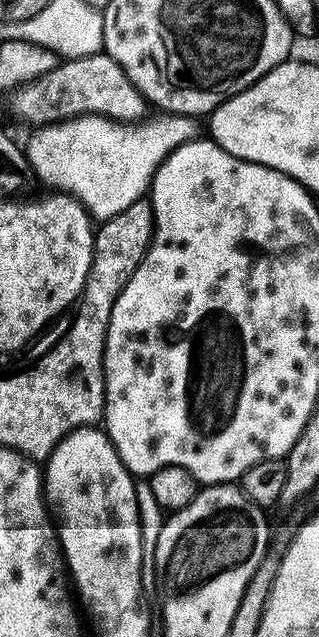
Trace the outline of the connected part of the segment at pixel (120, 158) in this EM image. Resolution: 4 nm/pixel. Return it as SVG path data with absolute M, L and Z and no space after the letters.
M85 115L55 122L35 130L26 144L26 156L31 172L49 185L49 190L79 201L93 218L107 219L126 211L130 203L141 200L149 192L156 168L171 155L179 145L197 136L196 125L188 115L156 115L153 121L140 119L135 123L114 121L110 117Z

